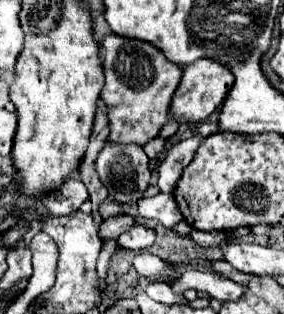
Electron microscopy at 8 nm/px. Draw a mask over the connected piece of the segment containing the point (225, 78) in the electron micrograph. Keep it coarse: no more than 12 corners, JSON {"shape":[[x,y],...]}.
{"shape":[[210,58],[184,66],[172,98],[180,122],[210,116],[234,86]]}

